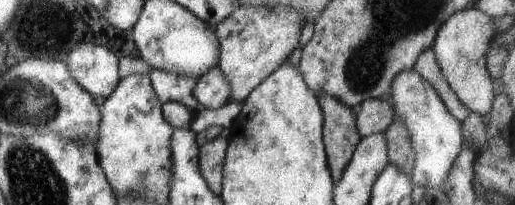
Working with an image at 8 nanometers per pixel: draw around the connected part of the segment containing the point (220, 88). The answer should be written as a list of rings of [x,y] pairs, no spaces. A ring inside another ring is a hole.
[[[211,67],[207,73],[204,73],[197,81],[193,93],[197,101],[211,111],[225,107],[231,101],[229,83],[219,67]]]

